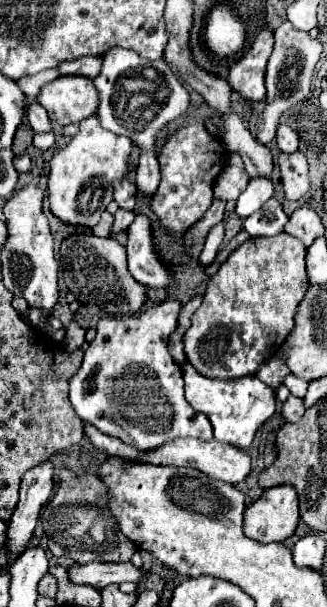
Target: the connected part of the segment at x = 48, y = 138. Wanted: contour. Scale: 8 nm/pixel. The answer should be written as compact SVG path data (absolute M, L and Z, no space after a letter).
M50 131L50 133L34 133L32 145L34 145L36 149L46 151L46 149L50 149L50 147L54 145L54 141L56 141L56 137L54 137L54 133L52 133L52 131Z

